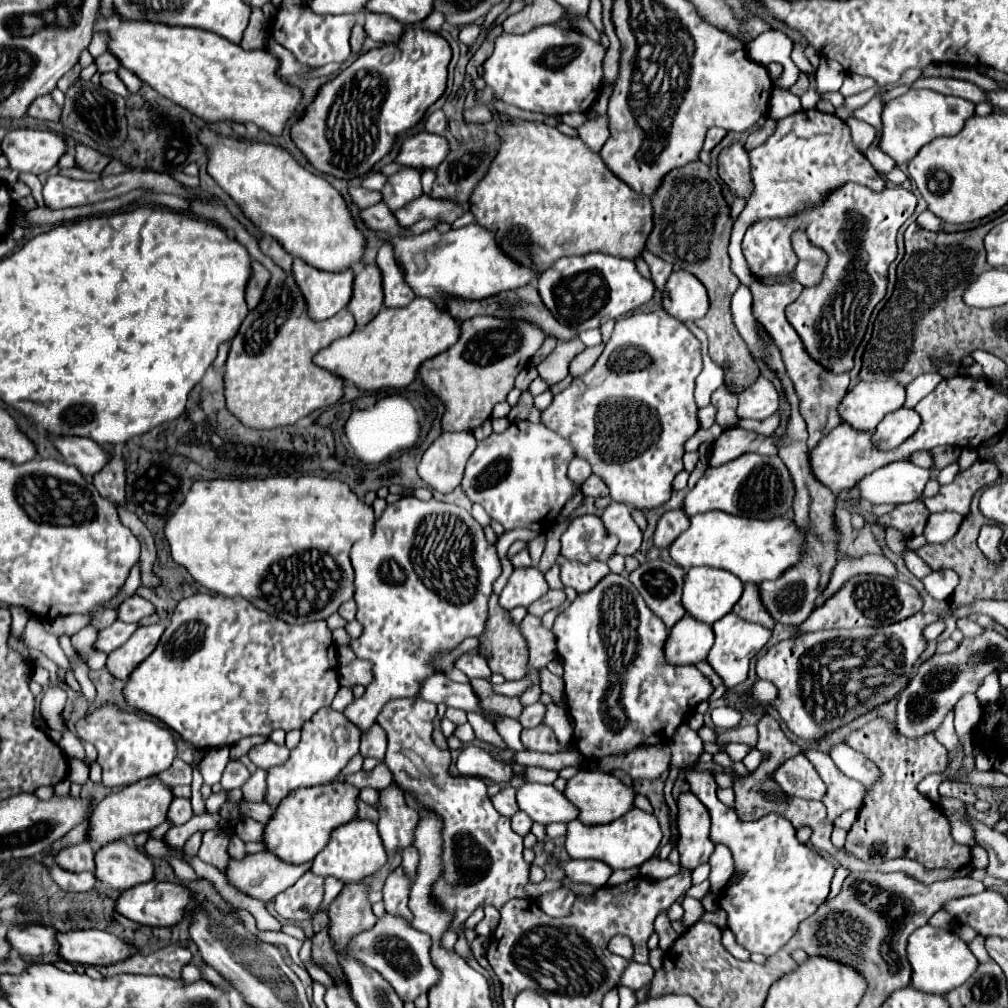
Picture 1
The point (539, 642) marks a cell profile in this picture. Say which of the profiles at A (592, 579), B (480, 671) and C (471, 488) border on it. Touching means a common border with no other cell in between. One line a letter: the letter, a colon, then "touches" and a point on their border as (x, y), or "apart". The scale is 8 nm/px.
A: apart
B: apart
C: apart

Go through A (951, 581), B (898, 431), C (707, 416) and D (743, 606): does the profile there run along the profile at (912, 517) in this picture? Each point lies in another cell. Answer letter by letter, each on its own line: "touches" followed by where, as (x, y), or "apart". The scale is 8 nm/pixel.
A: apart
B: apart
C: apart
D: apart

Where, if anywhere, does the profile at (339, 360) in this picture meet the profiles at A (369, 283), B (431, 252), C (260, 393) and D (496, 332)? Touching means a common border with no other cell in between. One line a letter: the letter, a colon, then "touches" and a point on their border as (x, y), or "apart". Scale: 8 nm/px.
A: touches (370, 319)
B: touches (432, 302)
C: touches (325, 347)
D: touches (442, 351)

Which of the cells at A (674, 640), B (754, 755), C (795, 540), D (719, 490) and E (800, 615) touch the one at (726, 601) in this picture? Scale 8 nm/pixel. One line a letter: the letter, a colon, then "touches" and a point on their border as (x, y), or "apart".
A: touches (698, 620)
B: apart
C: touches (718, 568)
D: apart
E: apart

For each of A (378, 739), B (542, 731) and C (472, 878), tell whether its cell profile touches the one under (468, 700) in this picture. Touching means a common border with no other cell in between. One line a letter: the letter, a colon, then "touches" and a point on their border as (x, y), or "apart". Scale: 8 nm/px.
A: apart
B: apart
C: touches (427, 700)

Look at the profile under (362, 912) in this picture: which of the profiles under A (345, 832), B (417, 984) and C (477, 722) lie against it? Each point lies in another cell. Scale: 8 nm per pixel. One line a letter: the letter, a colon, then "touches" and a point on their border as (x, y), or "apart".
A: touches (353, 882)
B: touches (358, 933)
C: apart

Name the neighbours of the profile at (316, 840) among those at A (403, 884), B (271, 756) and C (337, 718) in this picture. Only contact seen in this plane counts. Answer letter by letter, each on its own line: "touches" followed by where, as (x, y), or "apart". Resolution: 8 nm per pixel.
A: apart
B: apart
C: touches (303, 787)

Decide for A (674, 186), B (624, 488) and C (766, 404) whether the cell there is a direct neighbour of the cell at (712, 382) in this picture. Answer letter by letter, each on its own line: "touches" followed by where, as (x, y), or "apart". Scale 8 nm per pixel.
A: touches (708, 351)
B: touches (701, 362)
C: apart

